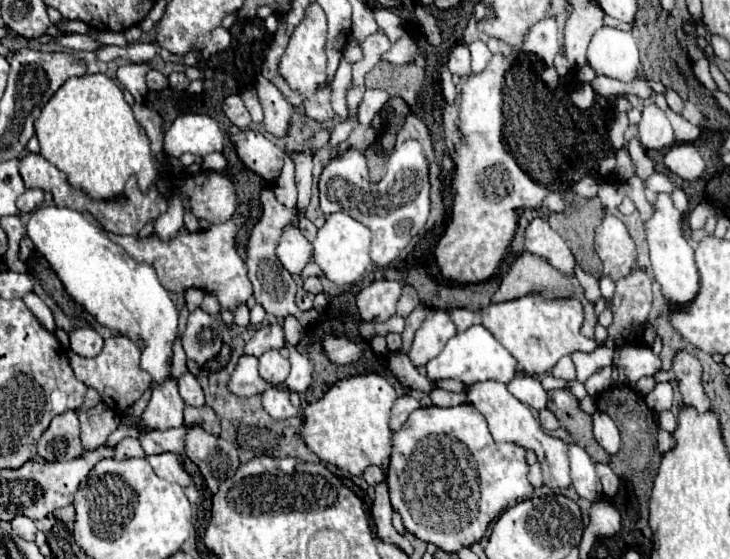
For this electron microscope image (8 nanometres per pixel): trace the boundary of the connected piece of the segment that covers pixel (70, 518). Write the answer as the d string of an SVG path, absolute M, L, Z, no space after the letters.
M72 504L55 511L53 515L58 521L64 523L70 532L73 530L75 509Z

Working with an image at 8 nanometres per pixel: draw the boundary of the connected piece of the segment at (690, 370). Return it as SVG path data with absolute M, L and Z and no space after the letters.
M684 350L674 356L672 368L668 372L660 372L654 376L656 382L678 380L678 386L682 392L682 402L692 404L698 412L706 412L706 410L712 410L712 404L710 404L710 400L702 388L700 378L702 378L700 362Z

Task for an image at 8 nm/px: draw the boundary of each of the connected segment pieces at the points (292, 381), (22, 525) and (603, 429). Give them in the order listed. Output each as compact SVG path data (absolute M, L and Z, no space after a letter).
M288 346L288 350L290 350L290 366L292 366L292 370L290 370L288 378L286 378L286 384L288 384L288 388L304 394L308 390L310 382L312 382L312 364L294 346Z
M16 516L12 520L12 532L16 532L16 536L20 536L24 540L34 540L34 536L36 536L36 524L28 516Z
M594 412L592 418L594 418L594 438L608 454L616 454L620 448L620 434L616 424L604 412Z

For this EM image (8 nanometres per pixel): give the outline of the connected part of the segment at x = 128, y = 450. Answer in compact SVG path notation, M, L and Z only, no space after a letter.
M124 438L116 444L114 458L122 460L122 458L140 458L140 456L146 456L146 454L144 454L138 438Z

